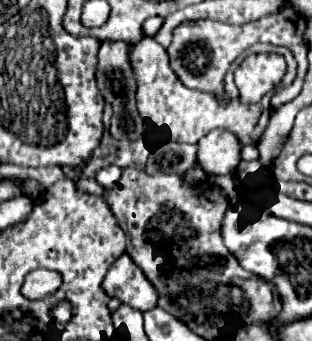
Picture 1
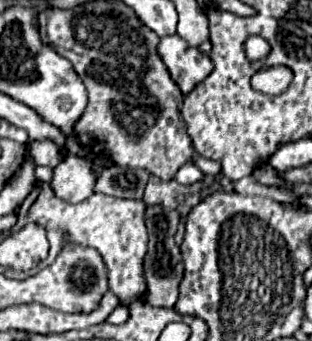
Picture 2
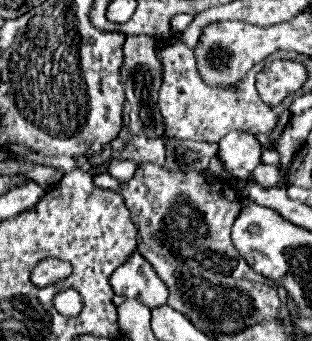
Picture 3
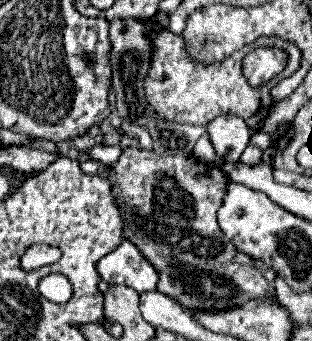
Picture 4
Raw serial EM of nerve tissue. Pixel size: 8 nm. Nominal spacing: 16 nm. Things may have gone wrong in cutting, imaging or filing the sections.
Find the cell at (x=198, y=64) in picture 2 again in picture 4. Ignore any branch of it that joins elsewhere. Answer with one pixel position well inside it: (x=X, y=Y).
(x=124, y=266)

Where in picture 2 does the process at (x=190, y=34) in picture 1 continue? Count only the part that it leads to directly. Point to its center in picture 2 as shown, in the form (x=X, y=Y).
(x=75, y=281)

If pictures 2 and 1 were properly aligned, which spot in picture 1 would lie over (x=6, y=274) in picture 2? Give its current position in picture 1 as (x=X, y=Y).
(x=271, y=48)

